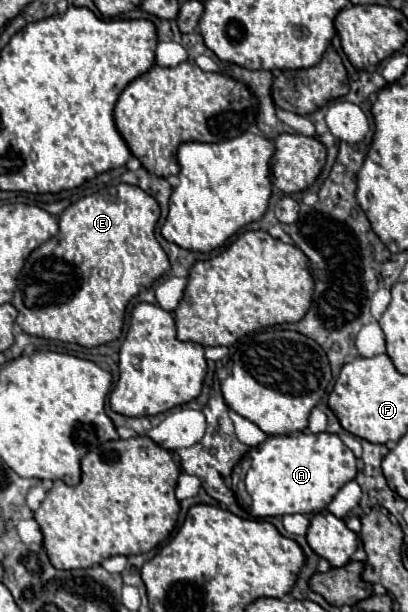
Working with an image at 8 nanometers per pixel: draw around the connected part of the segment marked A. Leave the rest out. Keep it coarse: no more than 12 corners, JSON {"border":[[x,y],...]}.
{"border":[[330,432],[250,450],[256,518],[320,512],[358,472]]}

